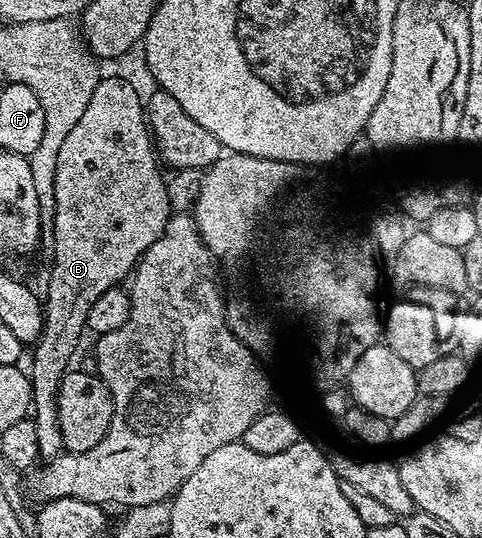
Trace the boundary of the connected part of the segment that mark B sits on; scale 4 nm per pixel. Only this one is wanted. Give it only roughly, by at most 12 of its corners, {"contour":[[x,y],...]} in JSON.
{"contour":[[102,75],[56,157],[29,369],[39,458],[92,303],[170,221],[143,94]]}

